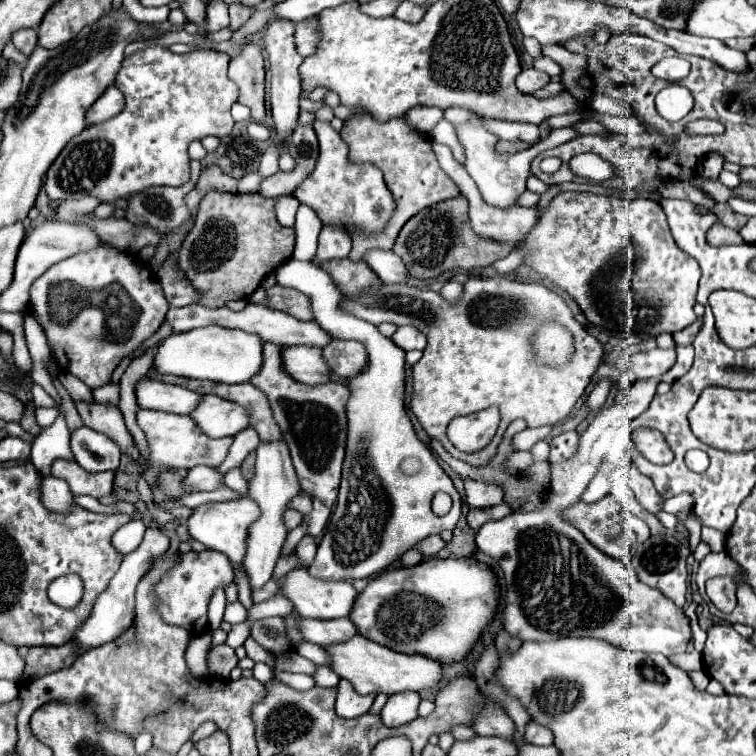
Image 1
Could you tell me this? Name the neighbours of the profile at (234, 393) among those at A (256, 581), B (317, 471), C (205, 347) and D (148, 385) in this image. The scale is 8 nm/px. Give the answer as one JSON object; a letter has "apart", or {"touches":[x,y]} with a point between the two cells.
{"A":{"touches":[270,440]},"B":{"touches":[269,405]},"C":{"touches":[197,378]},"D":{"touches":[175,384]}}

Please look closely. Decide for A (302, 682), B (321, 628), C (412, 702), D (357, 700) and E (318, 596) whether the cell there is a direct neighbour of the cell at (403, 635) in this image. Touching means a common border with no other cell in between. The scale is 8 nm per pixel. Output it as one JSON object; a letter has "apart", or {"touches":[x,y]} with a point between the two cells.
{"A":"apart","B":{"touches":[354,624]},"C":"apart","D":"apart","E":{"touches":[353,605]}}

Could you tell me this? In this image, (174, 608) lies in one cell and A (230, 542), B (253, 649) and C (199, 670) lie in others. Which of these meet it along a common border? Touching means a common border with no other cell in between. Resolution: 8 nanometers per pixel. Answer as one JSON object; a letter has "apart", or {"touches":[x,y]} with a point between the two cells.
{"A":{"touches":[224,554]},"B":"apart","C":{"touches":[199,632]}}

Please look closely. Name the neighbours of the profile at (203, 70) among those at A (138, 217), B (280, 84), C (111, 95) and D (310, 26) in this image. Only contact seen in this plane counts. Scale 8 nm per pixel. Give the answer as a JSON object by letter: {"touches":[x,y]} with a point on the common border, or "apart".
{"A":{"touches":[165,185]},"B":"apart","C":{"touches":[119,112]},"D":"apart"}

